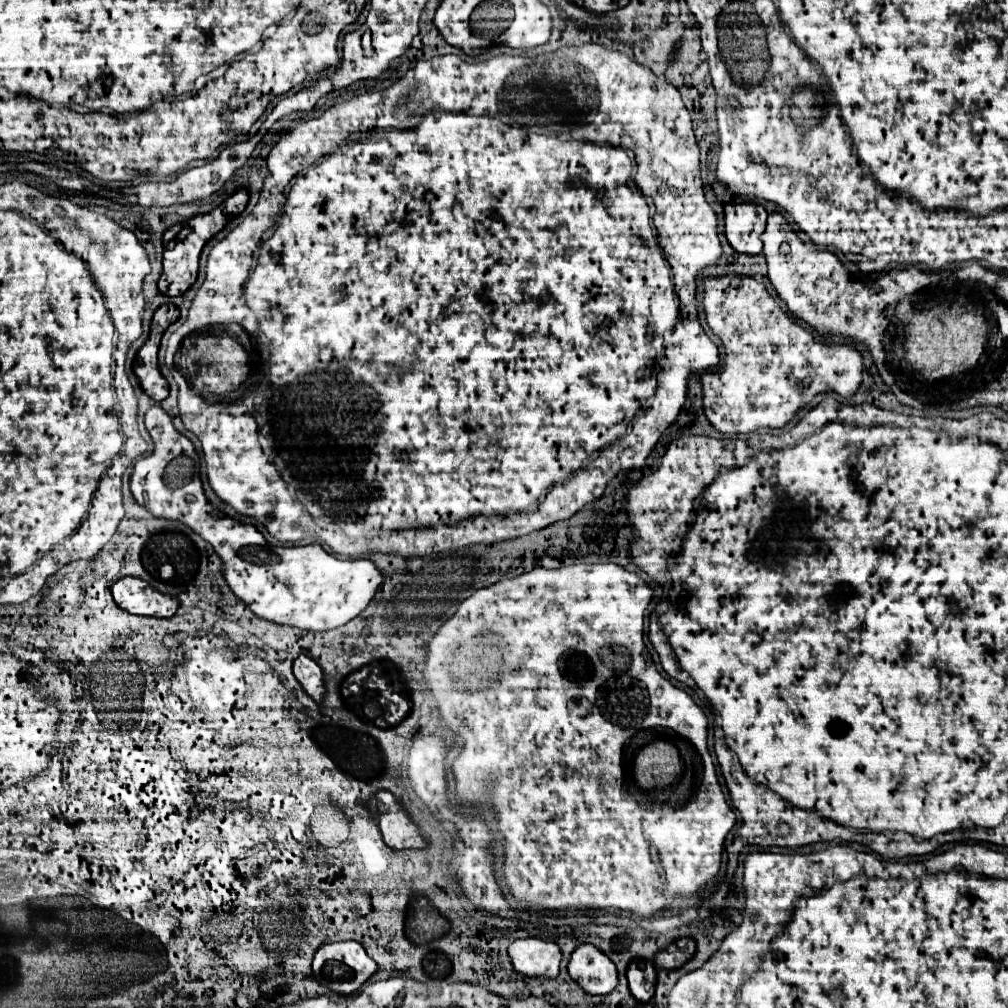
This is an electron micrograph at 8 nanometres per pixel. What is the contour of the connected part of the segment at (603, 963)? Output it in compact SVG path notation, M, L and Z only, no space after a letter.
M591 944L575 948L569 960L569 976L593 996L605 996L617 986L615 964Z

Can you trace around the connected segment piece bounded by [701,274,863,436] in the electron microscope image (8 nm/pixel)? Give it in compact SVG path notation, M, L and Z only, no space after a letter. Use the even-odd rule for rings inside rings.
M727 274L727 276L721 276L721 278L707 278L705 280L705 314L707 314L707 324L711 326L711 330L721 338L721 342L725 344L725 364L723 364L723 372L721 374L715 374L715 380L707 380L707 374L701 378L701 384L703 384L703 410L705 410L705 416L709 418L709 422L723 434L729 434L729 436L735 436L735 434L743 434L743 432L753 432L757 428L765 428L765 426L771 426L771 428L781 428L785 426L793 414L805 406L817 392L837 392L845 398L849 398L861 384L861 372L863 372L863 358L861 354L851 348L851 346L829 346L821 340L817 340L807 328L799 326L791 316L787 316L781 306L769 296L769 292L765 290L763 284L755 282L753 278L749 276L737 276L737 274Z

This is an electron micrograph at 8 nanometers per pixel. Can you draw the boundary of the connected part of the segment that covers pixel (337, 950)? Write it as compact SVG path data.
M357 942L323 944L313 958L315 980L341 996L357 992L375 970L377 964Z

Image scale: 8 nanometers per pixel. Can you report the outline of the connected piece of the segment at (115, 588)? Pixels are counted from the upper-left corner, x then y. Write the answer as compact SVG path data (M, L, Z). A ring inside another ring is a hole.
M125 576L117 580L111 586L111 592L117 606L131 614L167 618L167 616L173 616L179 606L175 598L153 590L145 580L133 578L133 576Z

